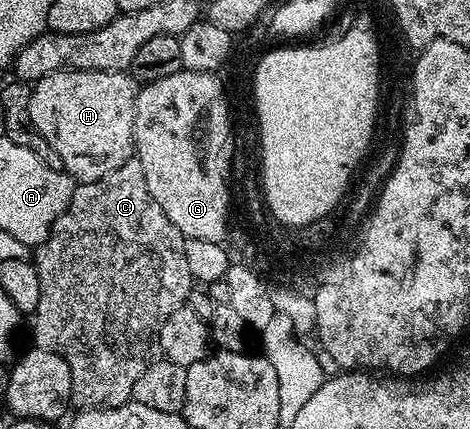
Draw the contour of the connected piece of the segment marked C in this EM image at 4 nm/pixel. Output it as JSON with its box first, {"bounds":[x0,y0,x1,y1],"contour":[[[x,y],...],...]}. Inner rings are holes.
{"bounds":[29,159,192,409],"contour":[[[137,159],[125,161],[116,172],[104,175],[95,181],[83,181],[75,188],[72,199],[63,213],[55,219],[50,227],[50,237],[44,244],[33,250],[32,260],[36,267],[36,275],[40,275],[40,303],[36,303],[36,311],[29,318],[30,333],[34,336],[33,344],[44,351],[52,351],[68,363],[68,371],[72,371],[73,400],[82,407],[95,409],[115,409],[126,404],[134,396],[136,379],[144,375],[149,367],[152,354],[156,349],[158,329],[173,311],[185,306],[192,282],[188,271],[188,259],[184,259],[184,243],[180,230],[162,213],[161,207],[154,204],[152,195],[148,195],[148,183],[144,183],[144,171]]]}

